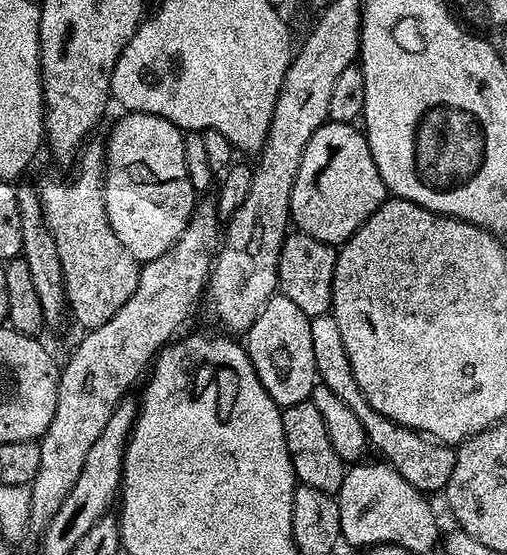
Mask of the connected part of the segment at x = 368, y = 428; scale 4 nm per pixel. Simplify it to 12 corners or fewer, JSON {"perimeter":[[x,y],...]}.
{"perimeter":[[333,315],[313,317],[318,380],[404,482],[441,493],[455,449],[372,410]]}

